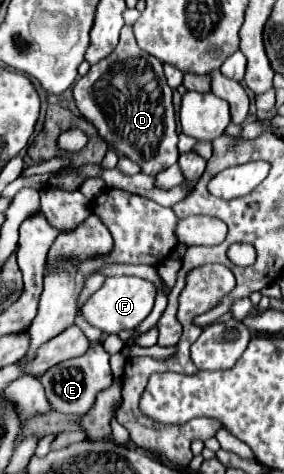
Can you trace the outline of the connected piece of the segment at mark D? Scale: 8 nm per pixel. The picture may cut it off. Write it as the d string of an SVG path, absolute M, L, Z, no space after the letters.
M128 25L122 27L118 47L108 57L104 57L100 63L92 65L90 71L76 81L72 93L74 93L74 101L76 101L76 107L82 113L82 117L86 117L90 123L94 123L94 127L98 129L102 139L118 155L124 155L130 161L138 163L142 173L156 175L178 161L178 147L176 147L178 133L176 133L176 111L172 105L172 89L168 87L168 83L164 79L162 63L136 45L136 39L134 39L134 35L130 35Z

